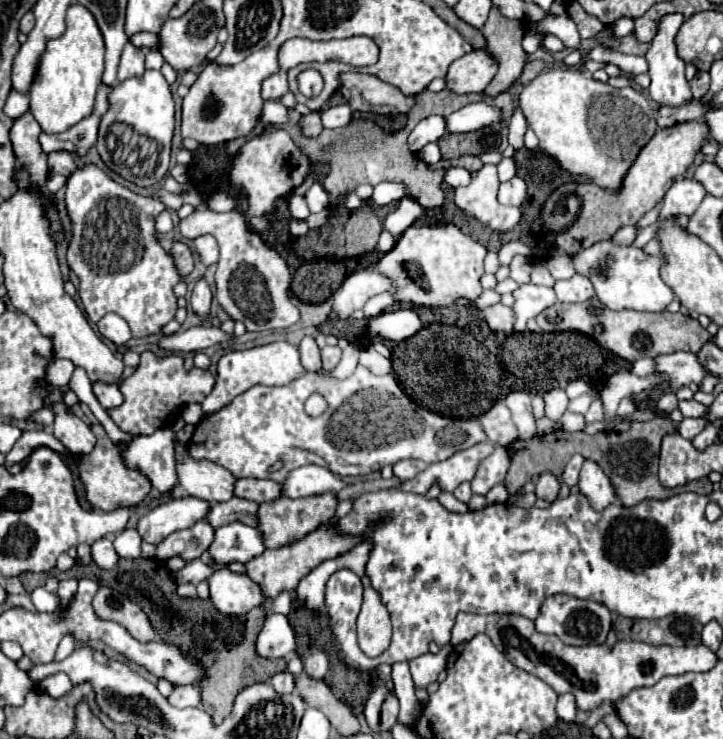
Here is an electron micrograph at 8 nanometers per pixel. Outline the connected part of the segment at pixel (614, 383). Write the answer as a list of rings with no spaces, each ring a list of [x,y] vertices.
[[[627,369],[613,373],[601,391],[601,401],[605,405],[605,419],[611,421],[617,413],[617,405],[623,397],[633,395],[635,391],[643,391],[647,387],[655,387],[665,381],[665,375],[649,375],[649,377],[635,377]]]

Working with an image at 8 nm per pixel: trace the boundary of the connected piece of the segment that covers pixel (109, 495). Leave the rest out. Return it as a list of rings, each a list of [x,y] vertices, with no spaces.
[[[91,425],[91,431],[97,437],[95,449],[87,455],[81,455],[77,461],[77,469],[79,469],[81,481],[85,485],[89,503],[101,511],[115,511],[119,507],[141,505],[151,491],[151,481],[139,469],[125,467],[119,447],[107,437],[103,425]]]

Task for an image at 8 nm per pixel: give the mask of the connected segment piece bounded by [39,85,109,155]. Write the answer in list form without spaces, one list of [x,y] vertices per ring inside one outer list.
[[[101,85],[97,91],[97,99],[93,105],[93,113],[79,121],[73,129],[67,129],[65,133],[41,133],[39,145],[45,153],[67,149],[71,155],[85,155],[97,141],[97,127],[101,121],[101,113],[105,113],[105,97],[109,95],[109,89]]]

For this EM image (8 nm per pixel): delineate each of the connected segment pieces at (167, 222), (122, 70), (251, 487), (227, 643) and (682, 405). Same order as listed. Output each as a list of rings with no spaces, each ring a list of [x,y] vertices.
[[[167,209],[157,215],[157,219],[155,219],[155,229],[157,229],[159,233],[167,233],[167,231],[173,229],[173,219],[171,219],[171,213],[169,213]]]
[[[127,41],[119,63],[119,81],[125,81],[125,77],[141,77],[141,73],[145,73],[145,51]]]
[[[237,479],[233,485],[233,493],[235,497],[265,503],[281,497],[281,485],[269,479]]]
[[[119,559],[113,569],[101,569],[93,561],[89,565],[77,563],[73,569],[61,573],[57,569],[51,571],[57,579],[67,577],[87,577],[97,579],[99,585],[107,585],[111,589],[117,589],[119,593],[127,595],[129,599],[135,599],[151,619],[155,631],[163,641],[173,641],[185,649],[185,653],[191,653],[195,659],[205,665],[205,677],[199,681],[203,709],[213,717],[213,721],[221,723],[233,709],[233,701],[239,691],[245,687],[257,683],[257,681],[269,681],[275,673],[285,671],[285,659],[263,659],[255,651],[257,633],[263,627],[263,621],[267,617],[265,607],[251,609],[247,615],[229,617],[223,613],[217,613],[213,603],[209,599],[181,599],[175,593],[175,581],[171,573],[167,571],[163,561],[153,559]]]
[[[689,399],[689,401],[679,401],[677,407],[679,407],[679,411],[683,413],[683,417],[699,417],[699,415],[703,415],[703,413],[707,411],[705,405],[701,405],[701,403],[693,401],[693,399]]]

